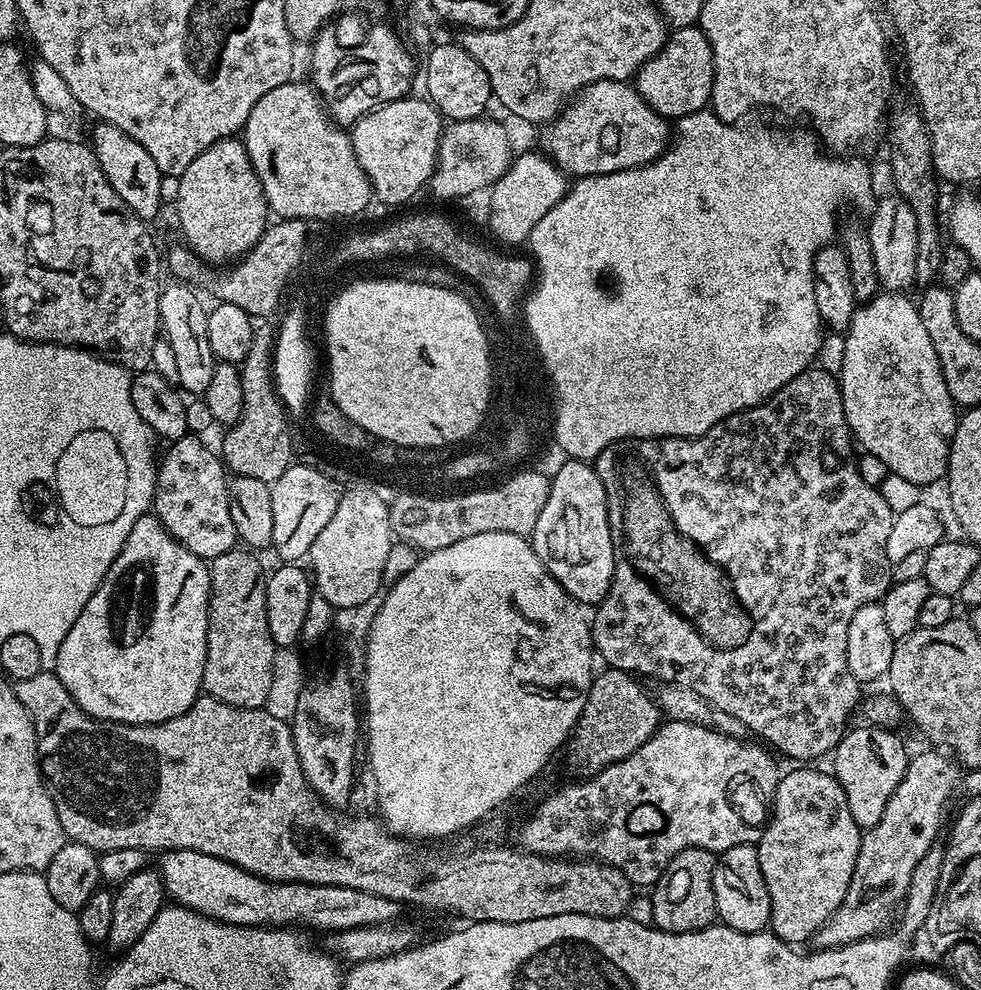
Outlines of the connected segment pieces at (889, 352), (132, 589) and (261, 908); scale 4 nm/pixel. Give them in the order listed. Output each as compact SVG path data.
M880 290L872 300L857 307L845 336L848 337L840 356L838 379L846 422L855 443L859 447L861 444L864 452L874 454L874 458L882 458L893 476L921 486L943 481L948 470L952 435L956 432L958 406L950 398L950 390L946 390L946 378L942 378L942 366L920 317L917 301L904 292Z
M145 514L134 522L134 530L130 530L130 538L122 546L118 558L110 566L106 578L98 586L98 590L86 602L82 614L78 614L78 622L70 626L70 634L66 634L62 646L58 650L55 674L70 690L70 698L78 702L78 706L87 716L92 716L97 722L111 722L113 724L165 724L170 718L178 718L186 710L192 708L192 704L202 692L204 682L204 667L206 666L206 634L208 633L208 599L212 589L212 574L209 565L199 560L186 546L182 546L160 524L155 515Z
M167 849L161 856L158 870L163 878L165 895L176 900L179 907L189 908L202 913L213 920L232 925L248 927L289 927L302 925L306 920L306 912L302 910L296 898L296 881L268 881L252 872L244 871L237 864L228 860L214 858L213 855L202 854L201 851Z

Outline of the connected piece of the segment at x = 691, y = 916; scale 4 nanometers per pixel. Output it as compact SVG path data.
M687 848L669 862L666 870L650 888L655 927L662 932L693 932L711 928L717 923L714 882L712 881L717 859L717 853L710 850Z

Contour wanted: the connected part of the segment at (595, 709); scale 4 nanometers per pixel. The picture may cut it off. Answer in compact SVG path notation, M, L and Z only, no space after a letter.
M605 667L604 672L597 671L592 678L592 685L586 698L586 706L578 718L576 727L572 729L570 737L570 749L572 748L572 764L576 768L581 768L581 773L595 774L601 772L606 766L614 762L622 762L634 754L660 727L662 723L662 713L659 704L643 688L641 681L631 672L623 672L617 668Z

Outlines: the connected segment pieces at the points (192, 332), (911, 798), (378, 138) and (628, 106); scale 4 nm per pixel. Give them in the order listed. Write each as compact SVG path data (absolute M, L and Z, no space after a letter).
M184 282L171 283L165 283L160 294L162 336L170 342L170 347L174 350L180 379L179 387L185 393L203 394L210 386L210 378L214 378L214 370L218 363L215 354L210 350L210 337L206 334L209 309L204 308L195 287Z
M940 750L920 752L908 761L902 782L890 794L890 802L886 802L886 810L882 810L882 818L878 818L878 826L867 829L860 837L858 862L854 862L854 874L850 878L850 886L846 890L846 898L842 898L842 906L834 910L831 918L812 935L810 941L813 949L841 948L859 940L867 940L870 936L881 935L889 927L888 919L901 907L902 901L910 886L910 876L914 866L925 858L926 852L937 843L940 827L944 824L944 811L948 808L948 799L955 794L962 780L962 772L951 755Z
M409 94L403 100L392 100L365 112L351 125L352 149L358 158L358 166L372 184L372 195L384 204L404 204L411 196L427 185L436 170L440 153L440 137L446 121L439 110L427 98L415 100Z
M599 80L586 86L569 103L555 120L543 125L540 136L542 151L569 177L583 178L614 174L618 170L630 170L657 160L670 144L670 124L656 113L631 83L622 80Z

